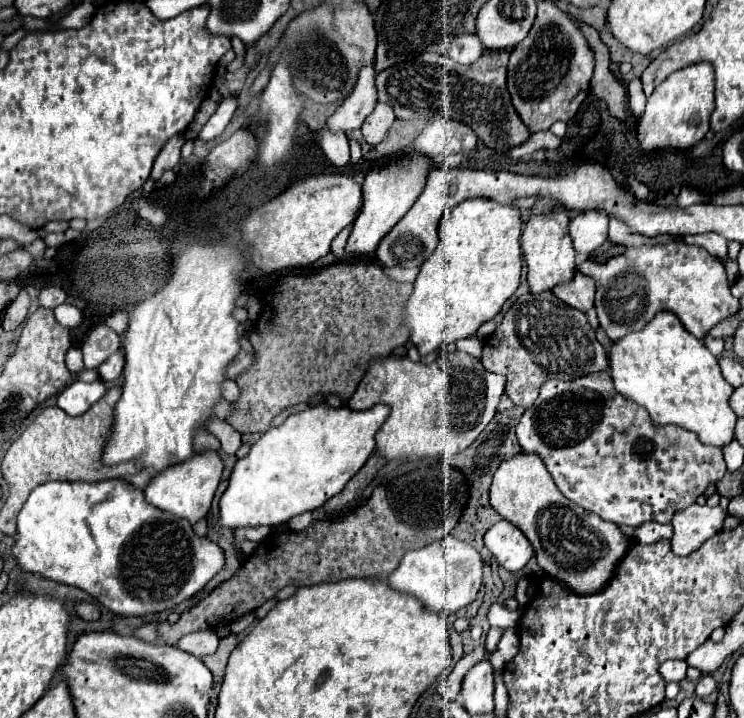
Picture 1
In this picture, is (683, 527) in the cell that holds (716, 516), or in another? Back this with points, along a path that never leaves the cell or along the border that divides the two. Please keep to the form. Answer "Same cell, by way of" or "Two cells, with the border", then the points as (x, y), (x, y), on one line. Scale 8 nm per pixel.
Same cell, by way of (699, 523)

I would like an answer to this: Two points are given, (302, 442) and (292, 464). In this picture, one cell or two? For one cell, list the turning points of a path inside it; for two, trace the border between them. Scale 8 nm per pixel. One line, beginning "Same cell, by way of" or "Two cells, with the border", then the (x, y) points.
Same cell, by way of (297, 453)

